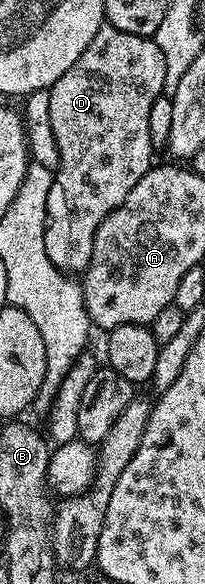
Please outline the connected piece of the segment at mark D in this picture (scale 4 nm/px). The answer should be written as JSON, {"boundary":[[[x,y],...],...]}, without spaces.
{"boundary":[[[106,23],[98,35],[90,39],[90,47],[78,55],[74,67],[70,67],[70,71],[66,71],[66,75],[62,75],[62,79],[58,79],[47,90],[48,125],[56,140],[60,166],[54,169],[44,238],[46,255],[50,255],[50,263],[54,263],[61,273],[84,273],[91,261],[95,232],[99,225],[122,204],[134,185],[153,167],[150,107],[154,107],[154,99],[164,93],[165,83],[166,59],[162,59],[162,51],[155,39],[130,35]]]}

